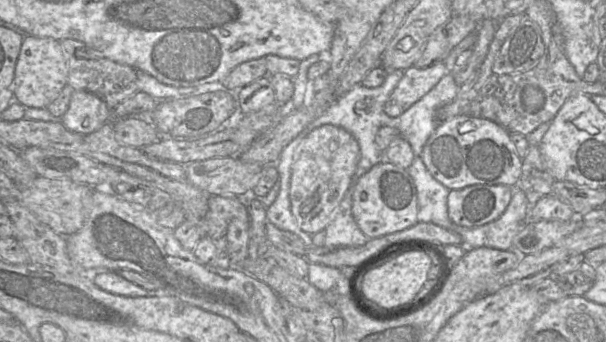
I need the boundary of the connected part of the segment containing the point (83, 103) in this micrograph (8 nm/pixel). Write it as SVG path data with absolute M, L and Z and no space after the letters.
M75 90L61 122L72 132L90 134L111 120L111 111L96 94Z

